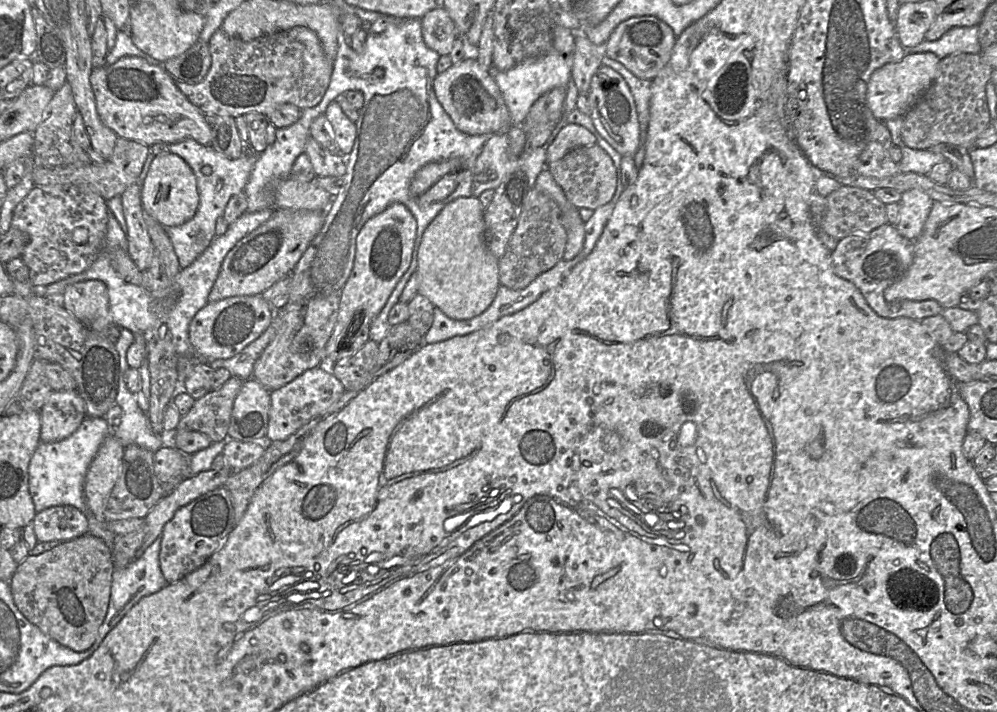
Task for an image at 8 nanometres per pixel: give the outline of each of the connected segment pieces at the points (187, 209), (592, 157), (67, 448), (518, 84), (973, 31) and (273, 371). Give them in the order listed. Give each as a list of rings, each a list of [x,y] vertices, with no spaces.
[[[171,152],[155,156],[141,186],[141,204],[144,213],[152,216],[163,227],[178,226],[190,220],[197,211],[199,195],[196,177],[188,163],[180,156]]]
[[[597,143],[576,147],[547,167],[566,198],[577,208],[595,210],[609,202],[615,193],[615,165],[611,157]]]
[[[86,417],[78,429],[67,438],[53,443],[40,442],[29,463],[29,491],[38,513],[58,505],[70,505],[90,516],[84,498],[87,470],[99,447],[112,428],[104,417]]]
[[[555,50],[536,58],[527,58],[506,71],[489,70],[499,87],[508,108],[512,126],[522,125],[532,104],[543,94],[556,87],[567,87],[571,80],[572,54]]]
[[[978,25],[953,27],[935,41],[923,40],[914,47],[906,48],[906,54],[931,52],[939,59],[959,53],[980,54],[978,31]]]
[[[342,291],[307,300],[304,303],[287,303],[275,311],[272,326],[275,336],[255,362],[252,378],[269,391],[292,382],[305,371],[325,362],[326,344],[336,324]]]

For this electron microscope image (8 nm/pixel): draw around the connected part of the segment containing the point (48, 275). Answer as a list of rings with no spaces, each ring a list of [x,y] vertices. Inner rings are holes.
[[[88,185],[34,186],[16,206],[11,220],[11,227],[27,235],[27,244],[20,257],[29,268],[30,284],[35,288],[44,287],[86,270],[106,248],[107,222],[106,200]],[[80,227],[88,230],[88,240],[84,244],[76,244],[72,241],[73,230]]]

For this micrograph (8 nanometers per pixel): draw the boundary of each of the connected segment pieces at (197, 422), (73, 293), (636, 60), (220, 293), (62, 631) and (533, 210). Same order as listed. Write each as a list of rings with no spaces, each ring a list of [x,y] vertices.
[[[231,376],[220,388],[195,400],[189,412],[181,416],[176,431],[198,431],[208,435],[212,443],[228,435],[234,400],[243,380]]]
[[[86,280],[68,285],[58,301],[68,312],[93,331],[100,332],[113,323],[109,312],[106,285],[99,280]]]
[[[635,16],[621,22],[603,46],[604,56],[623,64],[636,77],[652,80],[669,61],[676,35],[656,16]]]
[[[275,209],[268,220],[239,240],[227,253],[208,302],[233,296],[262,295],[274,283],[289,275],[303,252],[323,226],[325,212]]]
[[[85,533],[39,555],[29,554],[9,580],[18,610],[44,634],[74,651],[89,649],[108,610],[112,575],[112,548]]]
[[[532,187],[524,198],[518,224],[508,241],[505,253],[498,261],[500,285],[514,290],[527,287],[563,259],[566,242],[567,233],[559,206],[551,197]]]

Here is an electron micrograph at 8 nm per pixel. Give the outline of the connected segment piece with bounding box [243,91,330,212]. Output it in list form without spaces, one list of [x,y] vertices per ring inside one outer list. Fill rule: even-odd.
[[[330,91],[326,94],[320,104],[301,110],[298,121],[288,127],[276,129],[276,139],[271,145],[268,145],[264,151],[259,153],[256,158],[253,170],[249,180],[243,190],[247,197],[248,212],[256,212],[263,209],[273,209],[275,191],[278,184],[290,176],[294,161],[300,155],[305,153],[305,144],[310,136],[310,125],[318,116],[325,114],[329,103]]]

